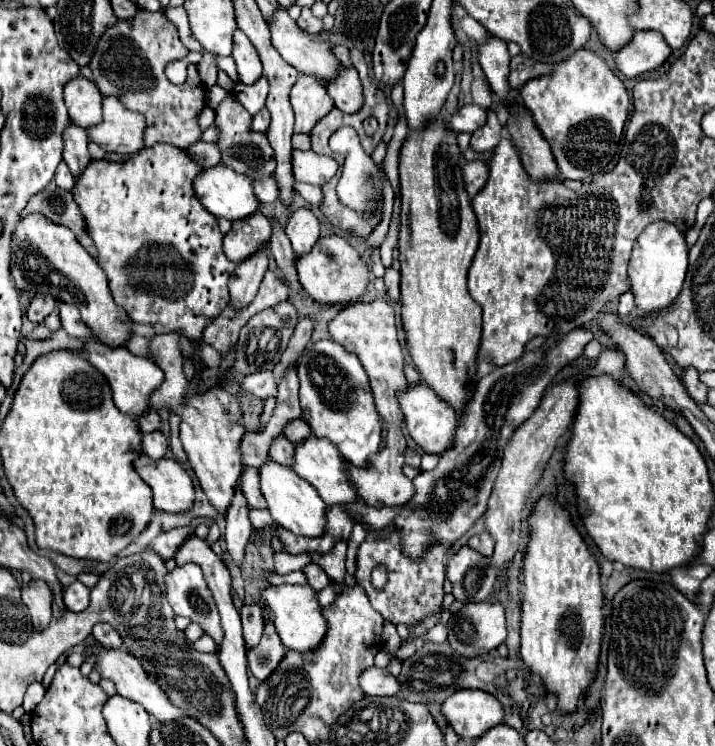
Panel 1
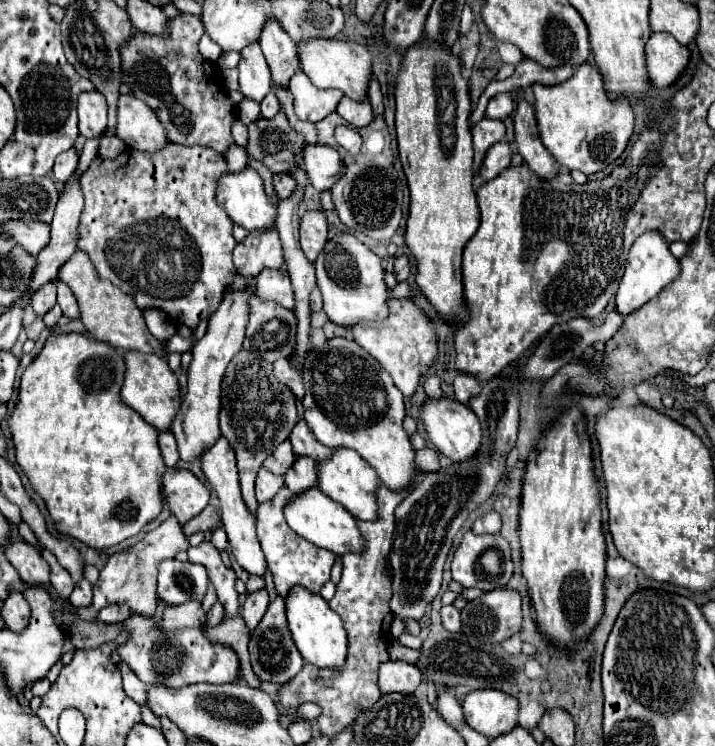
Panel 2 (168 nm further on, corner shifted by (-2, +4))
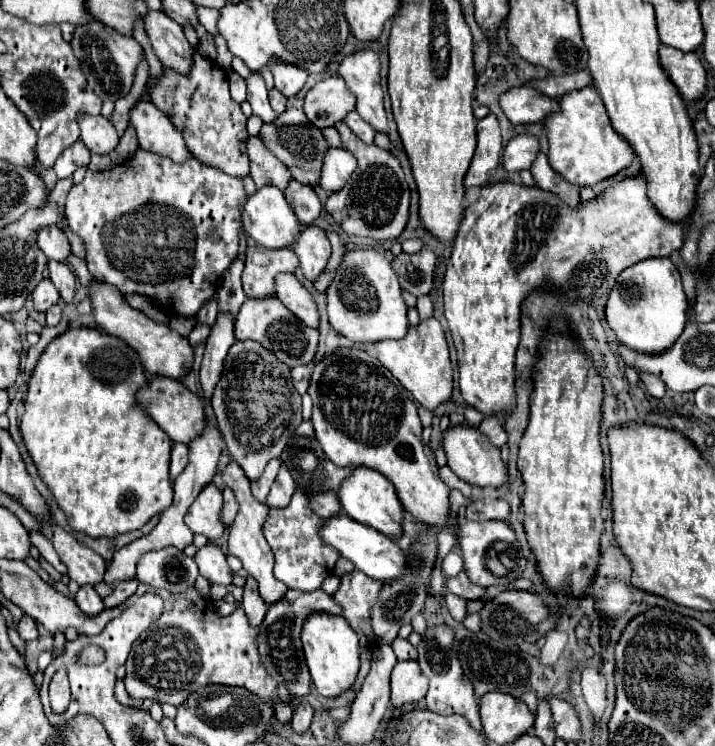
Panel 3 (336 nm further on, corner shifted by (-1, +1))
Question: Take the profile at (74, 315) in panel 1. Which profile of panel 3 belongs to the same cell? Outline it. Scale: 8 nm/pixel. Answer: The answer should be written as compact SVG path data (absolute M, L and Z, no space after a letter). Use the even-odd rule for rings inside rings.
M49 260L49 278L55 284L55 288L59 290L63 302L71 302L75 288L77 288L77 278L75 278L71 266L65 262Z

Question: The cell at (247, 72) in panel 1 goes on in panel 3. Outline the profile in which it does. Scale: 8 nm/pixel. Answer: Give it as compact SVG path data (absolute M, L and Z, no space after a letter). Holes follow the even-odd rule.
M253 72L251 78L247 78L247 102L251 104L253 114L259 116L265 124L275 122L277 114L271 110L265 82L263 82L263 78L257 72Z

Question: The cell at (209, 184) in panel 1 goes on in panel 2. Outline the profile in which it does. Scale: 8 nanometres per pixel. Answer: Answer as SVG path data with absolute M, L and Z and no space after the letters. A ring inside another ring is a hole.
M244 167L240 173L222 175L216 185L216 201L246 231L274 227L276 205L268 201L260 175L250 167Z

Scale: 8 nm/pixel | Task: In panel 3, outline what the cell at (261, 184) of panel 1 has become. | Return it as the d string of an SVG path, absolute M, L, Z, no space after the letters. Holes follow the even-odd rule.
M295 180L295 182L289 184L289 188L285 192L285 198L287 198L289 206L293 208L293 212L297 214L301 224L309 226L309 224L313 224L319 218L323 206L321 206L321 200L317 198L313 188L309 188L305 184L299 184Z

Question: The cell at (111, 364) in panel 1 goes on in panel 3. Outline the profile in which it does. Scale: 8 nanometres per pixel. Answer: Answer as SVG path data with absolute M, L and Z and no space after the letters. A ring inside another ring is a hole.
M155 376L149 386L141 388L137 392L137 398L141 402L141 406L147 410L147 414L161 426L163 432L169 434L169 438L173 442L183 442L189 444L195 440L195 436L199 436L205 428L205 408L203 402L197 394L193 394L191 390L187 390L181 382L165 378L165 376Z

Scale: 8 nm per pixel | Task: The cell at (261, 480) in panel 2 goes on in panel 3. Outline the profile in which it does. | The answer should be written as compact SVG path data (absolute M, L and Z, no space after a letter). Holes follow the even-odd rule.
M271 460L271 462L265 466L263 474L259 476L259 480L251 484L253 496L255 496L259 502L265 502L265 498L267 498L267 494L269 494L269 490L271 490L271 484L275 482L275 476L277 476L277 472L279 472L279 466L281 466L279 460Z

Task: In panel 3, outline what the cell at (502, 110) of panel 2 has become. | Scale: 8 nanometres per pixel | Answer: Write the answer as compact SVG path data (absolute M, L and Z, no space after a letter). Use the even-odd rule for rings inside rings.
M531 86L511 88L501 96L501 108L513 124L537 124L545 122L547 116L559 112L559 102L539 94Z

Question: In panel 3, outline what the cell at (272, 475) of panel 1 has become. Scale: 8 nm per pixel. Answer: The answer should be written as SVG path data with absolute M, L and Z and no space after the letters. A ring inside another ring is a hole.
M333 516L329 520L325 520L325 526L321 530L321 536L327 544L335 546L341 556L345 556L347 560L351 560L361 572L365 572L371 578L377 578L381 582L387 580L395 580L395 578L403 578L405 568L407 568L407 556L403 554L403 550L399 550L397 542L391 540L385 534L379 534L377 530L371 530L369 526L363 526L355 520L351 520L349 516Z

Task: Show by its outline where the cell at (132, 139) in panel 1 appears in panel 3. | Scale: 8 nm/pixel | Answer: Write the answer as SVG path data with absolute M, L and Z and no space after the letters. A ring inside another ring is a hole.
M143 100L131 110L131 122L135 126L139 146L143 150L169 156L173 162L187 162L191 156L183 134L173 126L173 122L161 114L161 110L149 102Z

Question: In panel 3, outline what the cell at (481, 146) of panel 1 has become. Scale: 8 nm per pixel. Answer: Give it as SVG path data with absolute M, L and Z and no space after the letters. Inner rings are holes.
M489 114L477 122L477 148L463 180L465 188L487 184L499 166L501 152L503 142L501 142L499 120L495 118L495 114Z

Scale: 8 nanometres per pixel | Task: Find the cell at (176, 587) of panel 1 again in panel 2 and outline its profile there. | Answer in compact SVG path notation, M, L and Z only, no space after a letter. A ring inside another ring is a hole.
M164 559L158 565L158 595L166 605L182 605L190 599L204 601L208 591L206 567Z

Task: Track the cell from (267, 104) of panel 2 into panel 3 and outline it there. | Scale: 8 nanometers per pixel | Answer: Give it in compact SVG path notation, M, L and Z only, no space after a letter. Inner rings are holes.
M271 90L269 92L269 100L271 100L271 106L273 106L273 110L277 112L277 114L281 114L281 112L285 112L285 104L287 104L287 98L279 92L279 90Z

